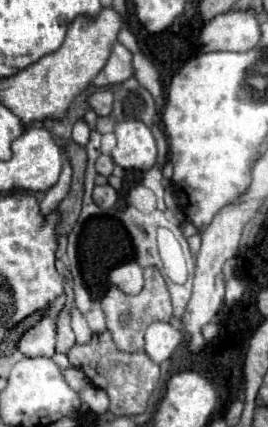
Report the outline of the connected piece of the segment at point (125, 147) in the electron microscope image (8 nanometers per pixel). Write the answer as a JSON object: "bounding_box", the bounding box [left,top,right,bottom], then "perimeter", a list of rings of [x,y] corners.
{"bounding_box":[112,120,156,170],"perimeter":[[[124,120],[116,126],[118,144],[112,158],[124,170],[150,170],[156,164],[156,138],[142,120]]]}

